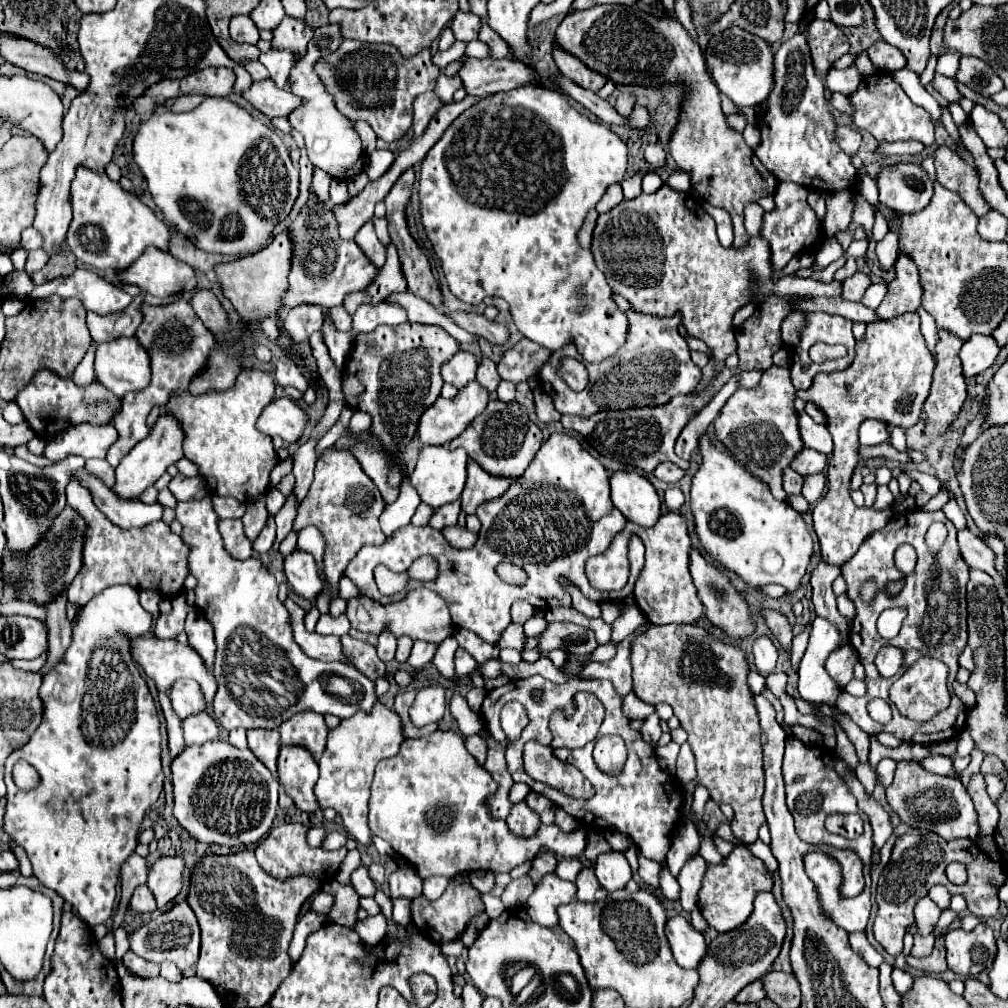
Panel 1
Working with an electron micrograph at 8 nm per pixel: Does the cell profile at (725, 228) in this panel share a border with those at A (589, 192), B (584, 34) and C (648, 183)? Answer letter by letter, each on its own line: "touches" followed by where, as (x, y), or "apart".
A: apart
B: touches (727, 212)
C: apart

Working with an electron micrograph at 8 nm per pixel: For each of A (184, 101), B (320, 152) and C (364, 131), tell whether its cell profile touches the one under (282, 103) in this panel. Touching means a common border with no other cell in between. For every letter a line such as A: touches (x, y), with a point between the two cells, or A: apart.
A: apart
B: touches (299, 105)
C: apart

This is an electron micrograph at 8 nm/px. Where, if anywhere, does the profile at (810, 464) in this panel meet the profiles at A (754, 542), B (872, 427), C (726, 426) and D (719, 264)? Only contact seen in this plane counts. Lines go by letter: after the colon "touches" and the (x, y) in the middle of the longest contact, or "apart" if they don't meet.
A: apart
B: apart
C: touches (796, 456)
D: apart

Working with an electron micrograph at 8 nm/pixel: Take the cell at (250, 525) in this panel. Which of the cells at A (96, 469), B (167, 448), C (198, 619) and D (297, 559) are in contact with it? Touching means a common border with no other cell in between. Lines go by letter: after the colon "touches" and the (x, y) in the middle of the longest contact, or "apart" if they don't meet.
A: apart
B: apart
C: apart
D: apart

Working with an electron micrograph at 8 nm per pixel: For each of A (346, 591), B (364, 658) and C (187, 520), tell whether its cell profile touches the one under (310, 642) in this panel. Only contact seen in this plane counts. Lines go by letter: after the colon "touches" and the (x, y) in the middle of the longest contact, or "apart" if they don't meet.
A: apart
B: touches (344, 652)
C: touches (301, 647)

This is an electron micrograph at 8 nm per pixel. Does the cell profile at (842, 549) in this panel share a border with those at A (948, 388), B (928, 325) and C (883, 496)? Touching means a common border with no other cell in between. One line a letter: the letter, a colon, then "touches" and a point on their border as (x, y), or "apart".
A: touches (931, 383)
B: touches (922, 334)
C: touches (882, 509)

